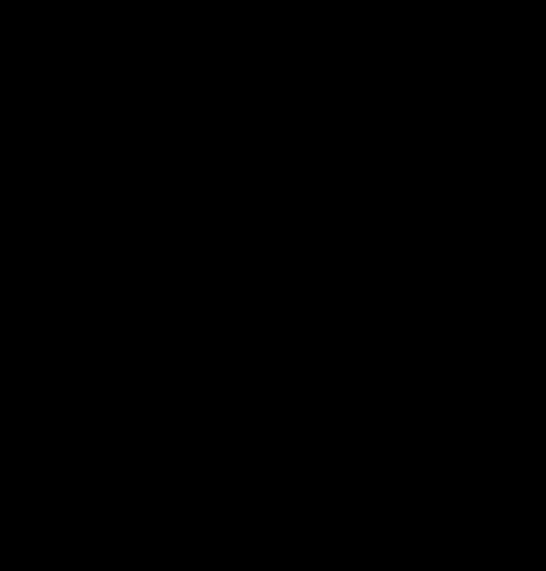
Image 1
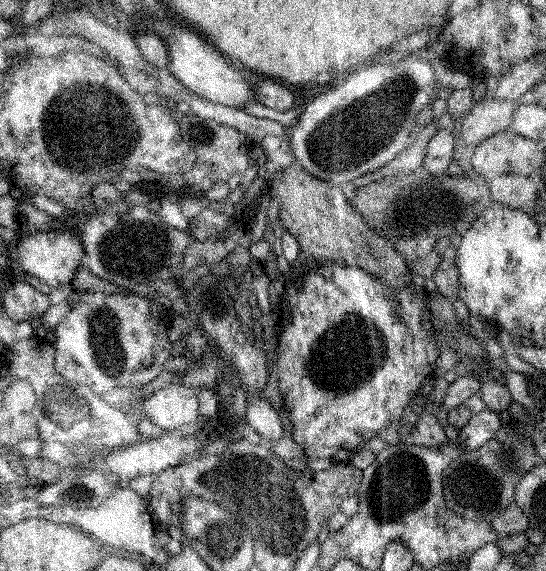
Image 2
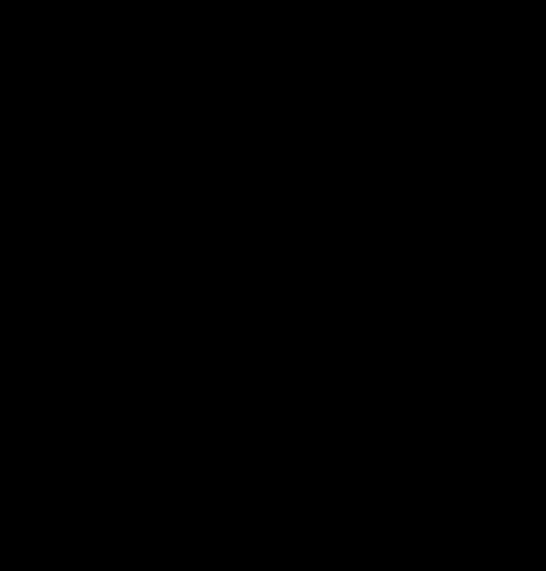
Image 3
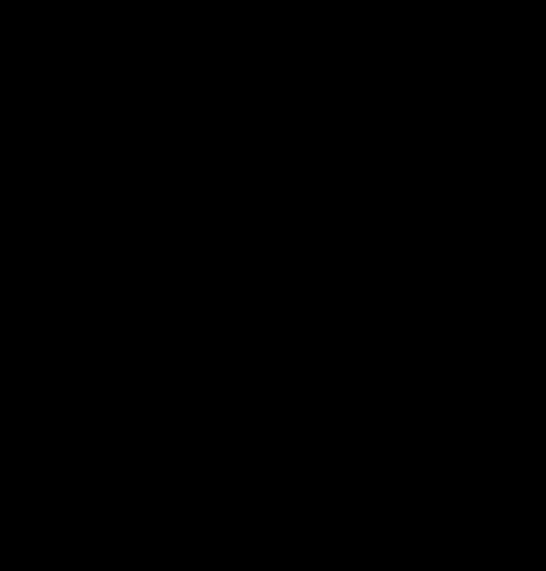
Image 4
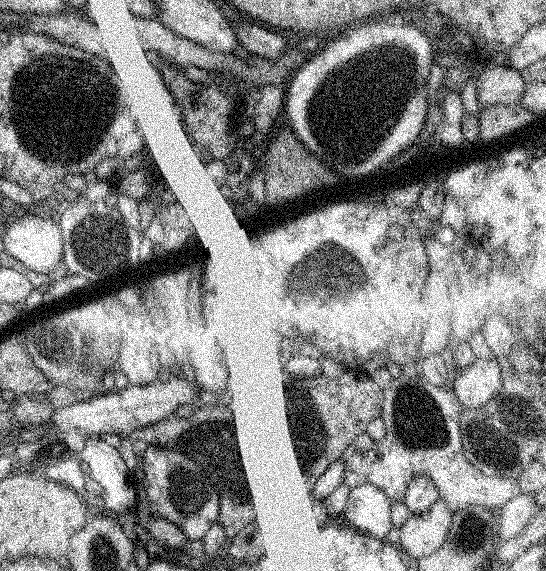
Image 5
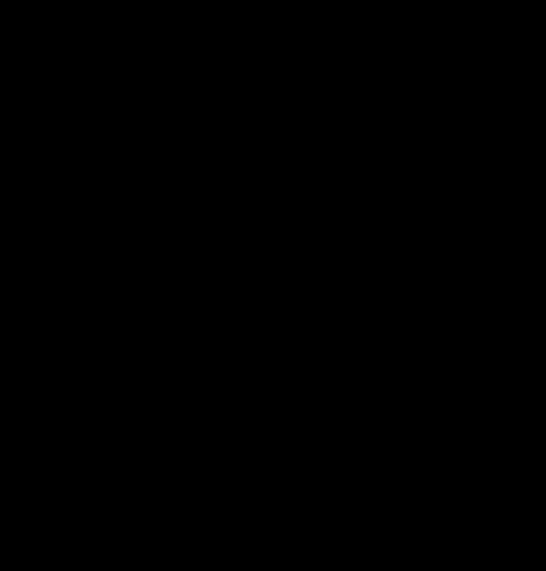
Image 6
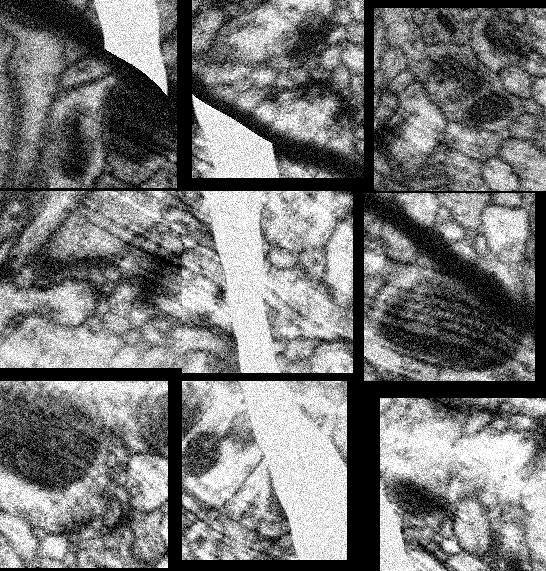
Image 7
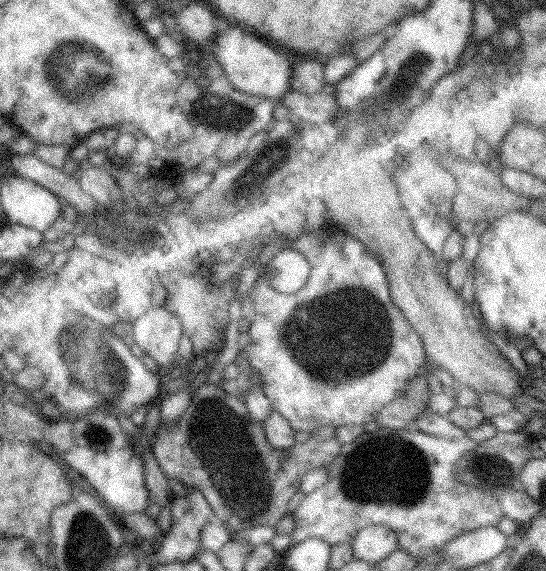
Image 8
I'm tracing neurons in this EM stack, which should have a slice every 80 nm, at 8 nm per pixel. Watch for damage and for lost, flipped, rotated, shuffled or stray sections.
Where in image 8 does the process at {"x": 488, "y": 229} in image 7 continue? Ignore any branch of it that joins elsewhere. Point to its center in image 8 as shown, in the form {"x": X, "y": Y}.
{"x": 309, "y": 557}

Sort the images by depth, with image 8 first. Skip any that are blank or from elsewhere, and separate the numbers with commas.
8, 2, 5, 7

